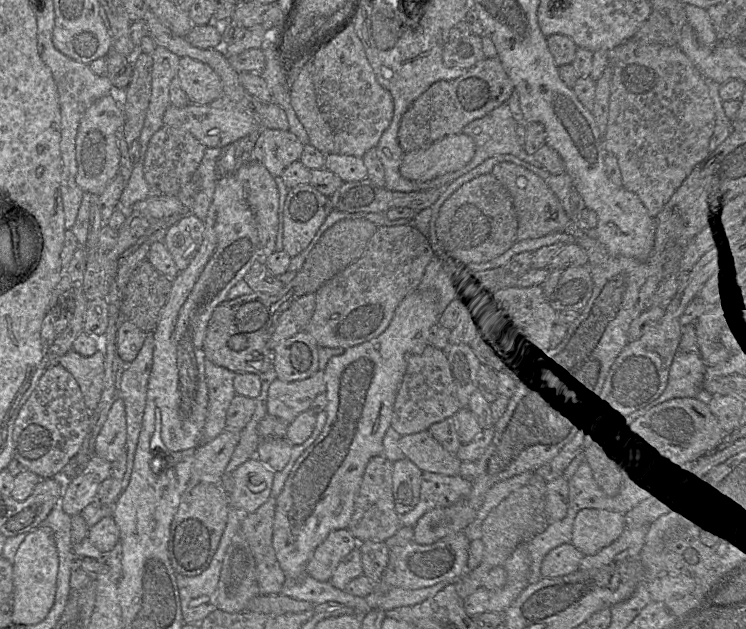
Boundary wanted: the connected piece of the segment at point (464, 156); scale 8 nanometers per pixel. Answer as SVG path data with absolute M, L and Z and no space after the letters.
M464 132L445 136L426 148L405 153L400 174L412 181L429 181L461 169L475 152L474 139Z

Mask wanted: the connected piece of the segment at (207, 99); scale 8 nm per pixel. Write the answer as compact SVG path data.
M181 57L177 77L191 104L209 104L224 94L218 74L198 60Z

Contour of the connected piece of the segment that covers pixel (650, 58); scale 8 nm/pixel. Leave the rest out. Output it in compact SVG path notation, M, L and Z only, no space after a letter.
M629 39L607 52L609 52L609 62L612 66L613 75L610 88L607 127L604 134L604 147L607 153L613 154L618 160L623 187L639 197L650 217L654 219L693 168L710 154L708 150L709 141L715 126L713 100L709 94L705 78L678 46L645 44Z

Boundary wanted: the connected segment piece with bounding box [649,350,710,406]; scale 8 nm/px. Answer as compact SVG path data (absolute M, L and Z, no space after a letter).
M679 350L670 367L668 385L662 395L649 406L675 398L696 398L709 401L702 388L705 364L698 352Z

